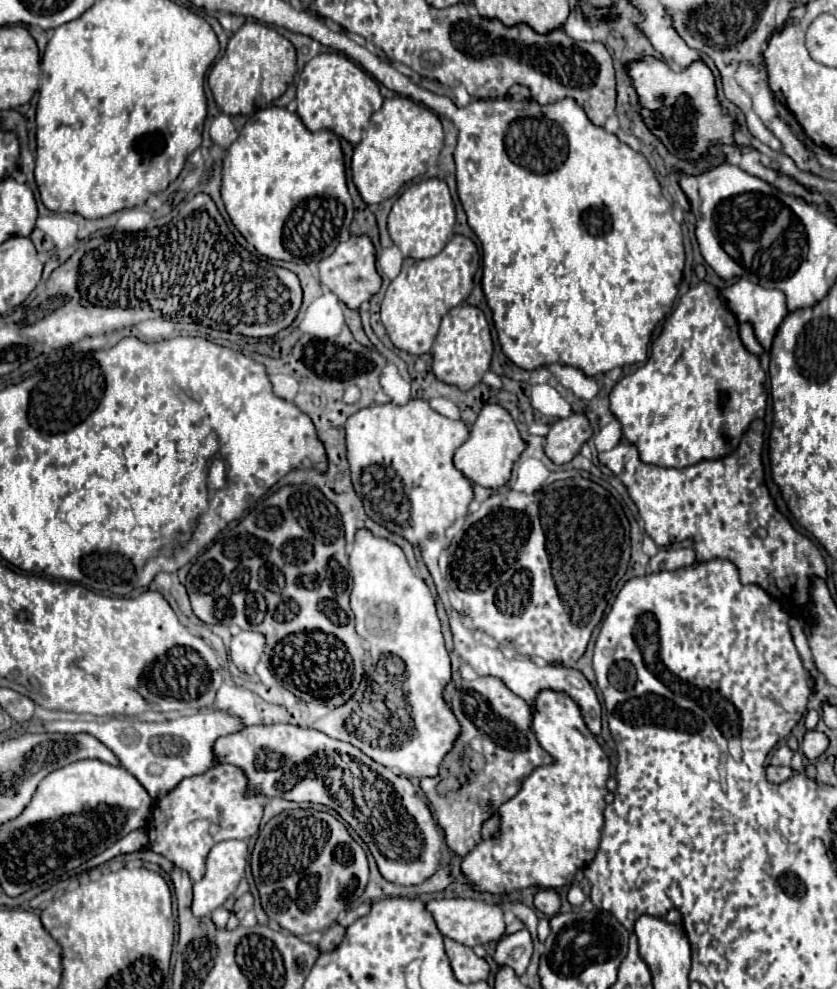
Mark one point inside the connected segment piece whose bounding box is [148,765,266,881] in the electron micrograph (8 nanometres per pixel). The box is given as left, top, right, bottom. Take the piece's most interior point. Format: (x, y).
(203, 810)

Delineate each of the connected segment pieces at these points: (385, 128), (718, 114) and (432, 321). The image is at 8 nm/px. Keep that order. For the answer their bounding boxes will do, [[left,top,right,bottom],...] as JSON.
[[352,97,444,205],[628,57,736,159],[382,235,478,355]]

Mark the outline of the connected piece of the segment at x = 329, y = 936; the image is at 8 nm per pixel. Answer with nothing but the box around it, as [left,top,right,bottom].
[318,925,344,953]

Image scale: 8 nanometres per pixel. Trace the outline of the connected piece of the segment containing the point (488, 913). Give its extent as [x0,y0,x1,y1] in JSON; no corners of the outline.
[426,899,504,947]

